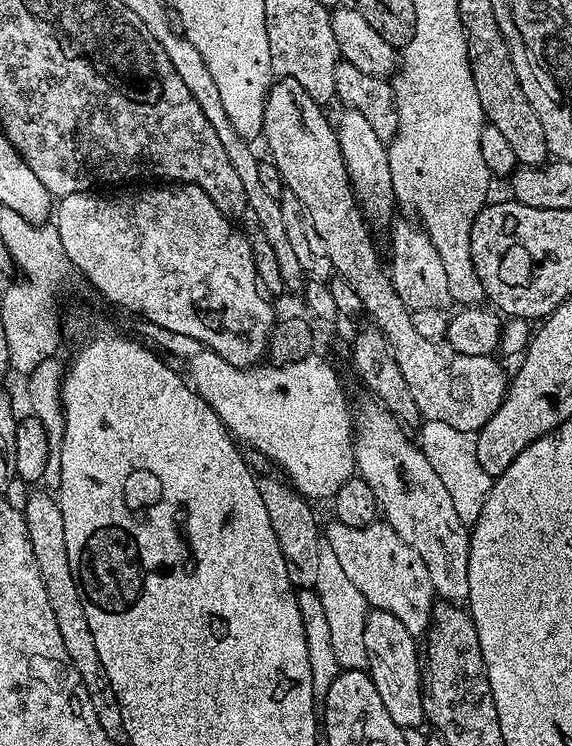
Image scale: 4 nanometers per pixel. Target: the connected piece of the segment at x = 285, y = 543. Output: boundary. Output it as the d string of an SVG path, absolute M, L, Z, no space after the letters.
M263 480L258 483L258 494L262 494L262 502L266 505L266 514L270 514L270 524L274 526L274 534L278 538L278 546L282 546L282 558L286 558L286 574L290 574L293 588L315 588L318 582L318 562L322 547L322 528L316 525L316 516L307 499L291 483L283 484L280 480Z

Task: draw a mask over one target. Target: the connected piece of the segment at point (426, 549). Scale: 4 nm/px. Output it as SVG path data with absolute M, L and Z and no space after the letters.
M395 414L388 415L388 440L354 440L356 472L370 482L374 498L378 498L383 519L426 562L437 595L451 604L463 605L468 599L469 525L458 518L454 502L446 486L438 479L426 454L404 430Z

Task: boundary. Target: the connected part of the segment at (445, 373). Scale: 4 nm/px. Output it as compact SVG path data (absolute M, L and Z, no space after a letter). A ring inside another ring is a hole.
M316 100L313 104L296 104L296 106L298 106L298 124L300 124L300 144L266 142L267 149L273 156L271 159L274 161L274 166L280 171L283 185L287 191L296 194L303 205L310 210L311 218L318 234L322 237L323 245L326 246L326 254L330 256L335 273L354 288L354 293L358 294L364 303L367 315L372 315L371 321L387 338L388 345L391 346L394 358L398 362L398 370L402 370L402 378L406 378L408 389L421 417L424 420L446 422L446 426L454 426L454 430L459 432L469 434L479 432L486 426L486 422L490 422L490 418L494 418L508 395L509 373L508 375L504 373L504 368L496 361L495 355L462 354L450 347L447 342L421 338L418 330L414 330L412 312L404 305L404 299L393 285L389 273L385 269L384 272L380 269L380 256L372 245L371 234L368 233L370 224L352 190L352 181L348 178L348 171L340 153L333 121L330 116L328 120L327 114L323 112L321 101Z

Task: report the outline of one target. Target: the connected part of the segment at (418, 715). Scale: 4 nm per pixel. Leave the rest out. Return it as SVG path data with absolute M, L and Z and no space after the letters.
M374 608L366 618L366 650L367 673L372 677L390 718L394 718L396 725L405 730L425 723L422 656L418 651L417 637L412 636L410 630L406 630L406 626L394 618L394 614Z

